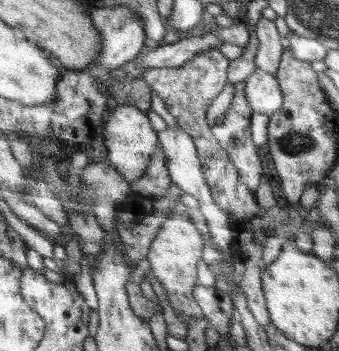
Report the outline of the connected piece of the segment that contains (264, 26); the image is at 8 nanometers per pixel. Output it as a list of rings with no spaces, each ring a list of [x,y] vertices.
[[[261,18],[255,27],[259,50],[257,50],[254,63],[257,69],[277,75],[277,69],[284,52],[281,38],[273,21]]]

